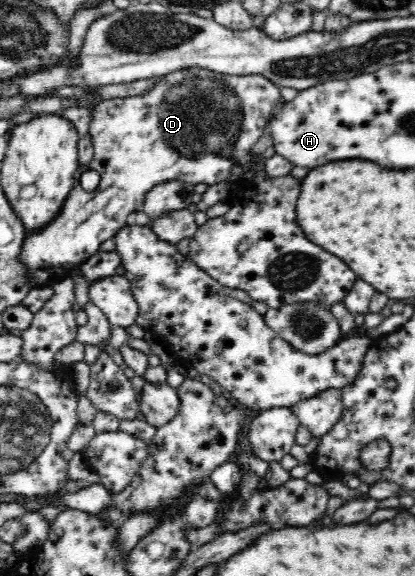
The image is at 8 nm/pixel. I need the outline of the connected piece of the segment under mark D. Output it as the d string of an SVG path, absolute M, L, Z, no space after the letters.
M192 66L162 76L152 90L142 92L140 96L103 100L94 106L89 127L93 158L88 164L79 166L79 175L86 170L96 170L100 174L100 182L91 192L84 190L80 182L76 184L60 208L60 214L56 214L48 226L32 234L26 233L20 261L28 267L32 288L52 287L66 279L76 266L96 254L104 240L114 237L130 222L134 213L142 209L145 194L155 186L171 180L209 185L227 181L232 166L248 160L250 148L258 142L271 121L272 108L281 97L280 89L260 74L236 76Z

